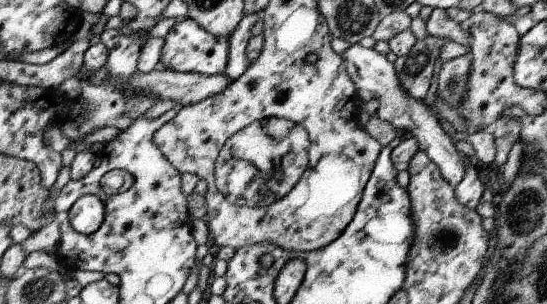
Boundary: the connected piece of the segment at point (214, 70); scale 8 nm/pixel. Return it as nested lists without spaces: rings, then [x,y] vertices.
[[[190,17],[182,18],[166,33],[164,47],[160,62],[163,69],[183,73],[200,73],[203,75],[219,75],[225,73],[228,65],[228,51],[230,51],[229,37],[216,37],[202,29],[194,19]]]

